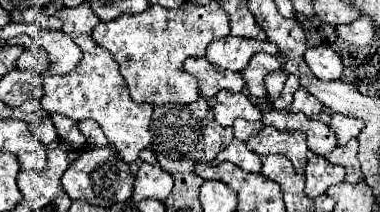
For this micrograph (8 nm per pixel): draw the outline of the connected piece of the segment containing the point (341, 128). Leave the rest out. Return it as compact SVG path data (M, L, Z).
M335 114L329 122L329 128L335 132L337 136L337 144L339 146L345 146L351 138L357 138L359 132L361 132L361 122L357 122L357 118L349 118L349 116L341 116L341 114Z

